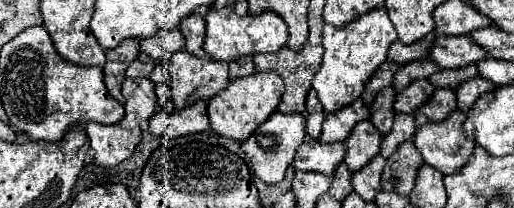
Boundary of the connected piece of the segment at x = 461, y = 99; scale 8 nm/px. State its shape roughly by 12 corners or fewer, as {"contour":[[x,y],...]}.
{"contour":[[487,78],[463,82],[457,94],[457,108],[469,108],[497,86]]}

